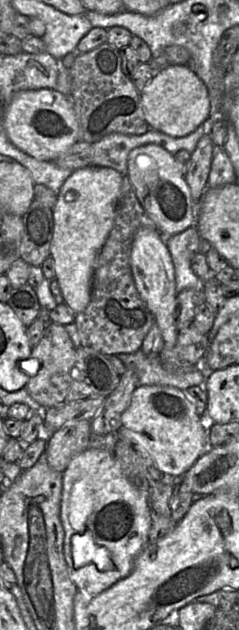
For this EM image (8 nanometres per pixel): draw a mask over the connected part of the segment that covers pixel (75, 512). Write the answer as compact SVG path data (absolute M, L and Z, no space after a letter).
M77 480L69 499L69 522L77 533L83 533L94 507L94 496L87 480Z

